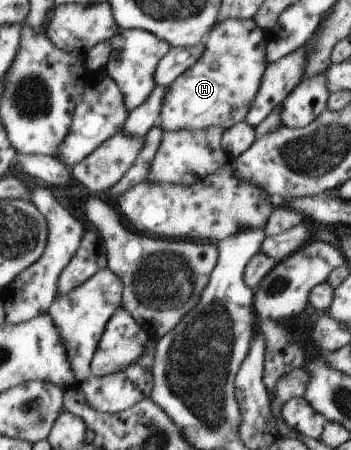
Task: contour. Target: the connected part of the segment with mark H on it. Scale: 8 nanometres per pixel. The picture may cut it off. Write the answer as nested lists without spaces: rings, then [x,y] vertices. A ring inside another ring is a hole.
[[[225,19],[211,27],[206,35],[202,46],[205,47],[199,61],[183,71],[163,95],[162,109],[160,112],[159,125],[163,132],[181,131],[203,131],[211,127],[221,127],[227,130],[237,123],[243,122],[251,103],[260,87],[263,75],[267,69],[266,39],[267,27],[255,23],[253,19]]]

